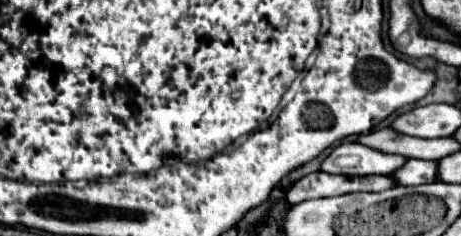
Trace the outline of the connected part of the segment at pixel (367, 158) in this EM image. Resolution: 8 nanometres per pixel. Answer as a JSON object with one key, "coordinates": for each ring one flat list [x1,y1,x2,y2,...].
{"coordinates":[[358,142,340,144,332,154,320,164,320,172,342,174,342,176,372,176,372,174,392,174,402,166,406,158,396,154,380,154]]}

